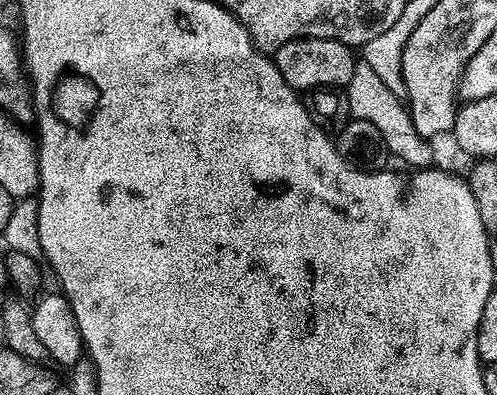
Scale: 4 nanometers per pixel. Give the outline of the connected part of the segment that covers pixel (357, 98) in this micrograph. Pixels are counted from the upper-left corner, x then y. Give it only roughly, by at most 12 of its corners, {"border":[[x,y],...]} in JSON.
{"border":[[357,61],[345,94],[350,118],[383,135],[390,156],[434,164],[406,102]]}

